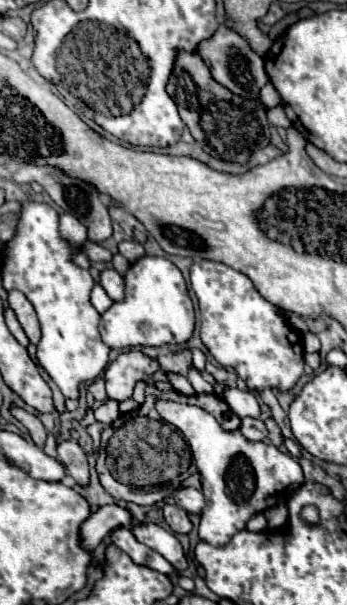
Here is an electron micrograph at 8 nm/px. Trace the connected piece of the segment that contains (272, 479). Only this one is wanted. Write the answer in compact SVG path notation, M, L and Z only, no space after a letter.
M160 398L154 406L160 418L176 426L192 448L196 468L200 472L202 494L206 498L206 508L198 526L204 542L214 546L228 544L236 532L244 530L250 516L270 508L272 504L286 504L292 492L304 484L302 468L290 454L280 452L272 444L252 442L244 438L240 430L222 430L218 420L204 408Z

